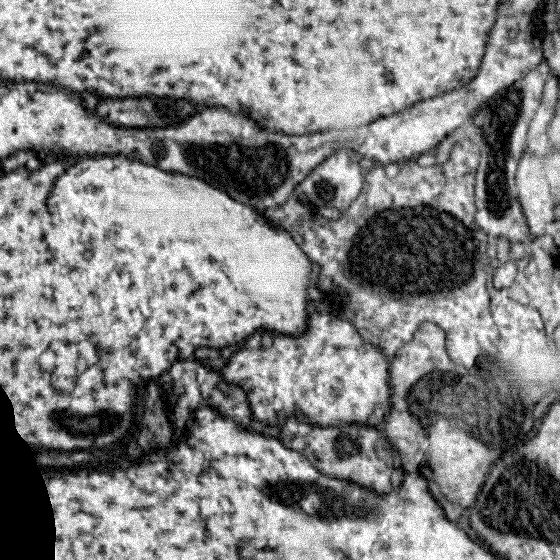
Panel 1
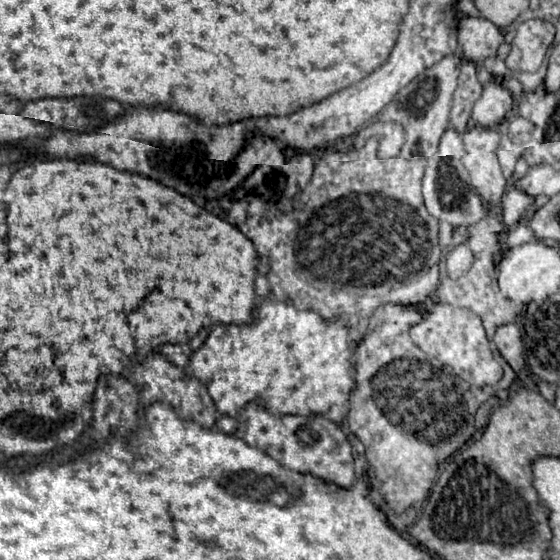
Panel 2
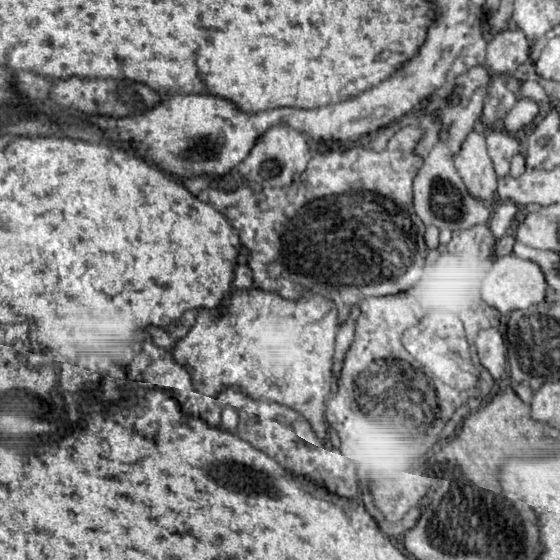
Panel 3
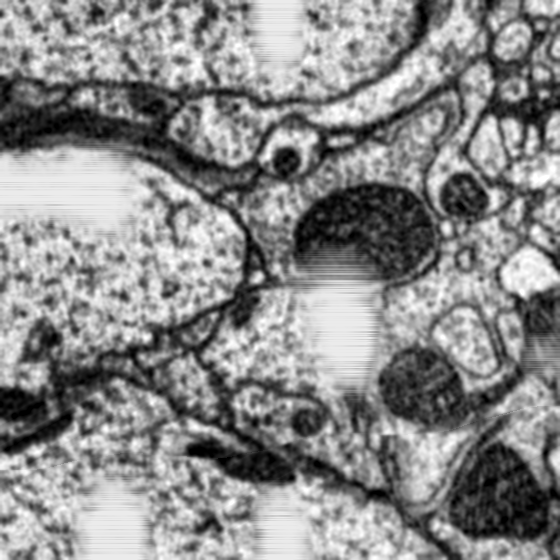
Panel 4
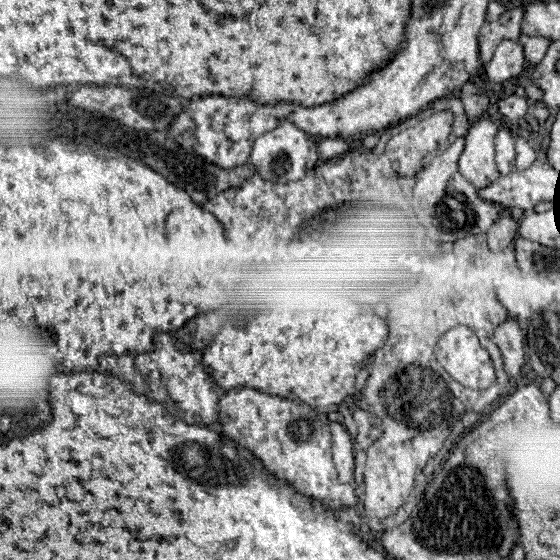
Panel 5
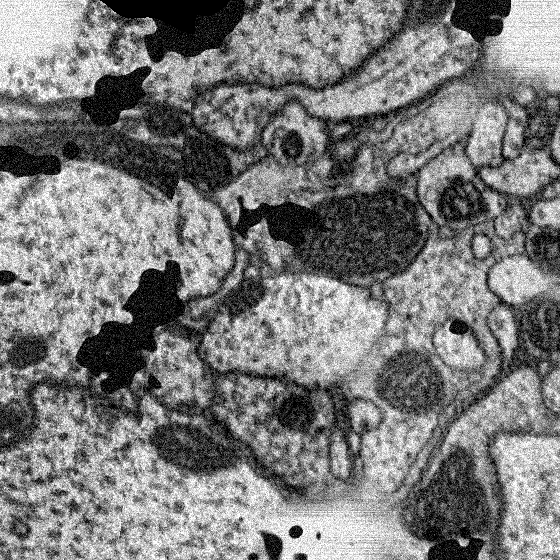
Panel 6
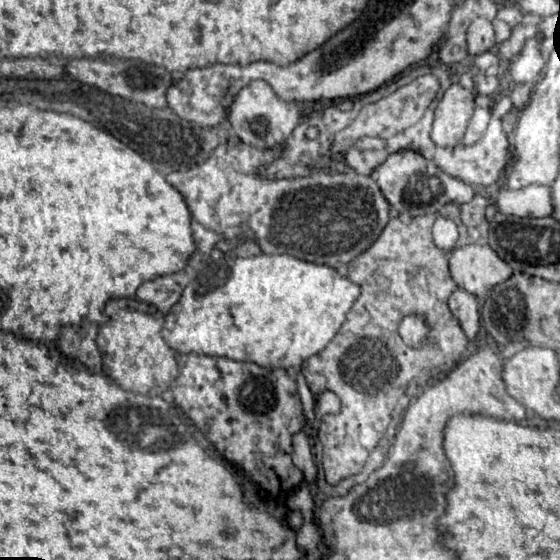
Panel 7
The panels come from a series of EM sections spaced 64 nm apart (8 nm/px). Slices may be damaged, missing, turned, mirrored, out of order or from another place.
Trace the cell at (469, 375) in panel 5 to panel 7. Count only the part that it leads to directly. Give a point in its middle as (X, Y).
(411, 330)

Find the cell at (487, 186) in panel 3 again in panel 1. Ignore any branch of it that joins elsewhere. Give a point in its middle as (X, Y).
(535, 196)

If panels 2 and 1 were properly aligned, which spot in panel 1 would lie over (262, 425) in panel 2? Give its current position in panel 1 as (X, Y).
(300, 433)

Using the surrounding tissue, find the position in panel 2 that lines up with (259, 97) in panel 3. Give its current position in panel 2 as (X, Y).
(230, 107)

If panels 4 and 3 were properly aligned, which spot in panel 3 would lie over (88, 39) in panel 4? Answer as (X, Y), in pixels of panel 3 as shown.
(79, 34)

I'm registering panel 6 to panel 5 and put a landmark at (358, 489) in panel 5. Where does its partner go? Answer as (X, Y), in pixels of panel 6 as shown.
(353, 475)

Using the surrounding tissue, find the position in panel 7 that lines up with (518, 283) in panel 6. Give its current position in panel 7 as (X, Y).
(482, 271)

